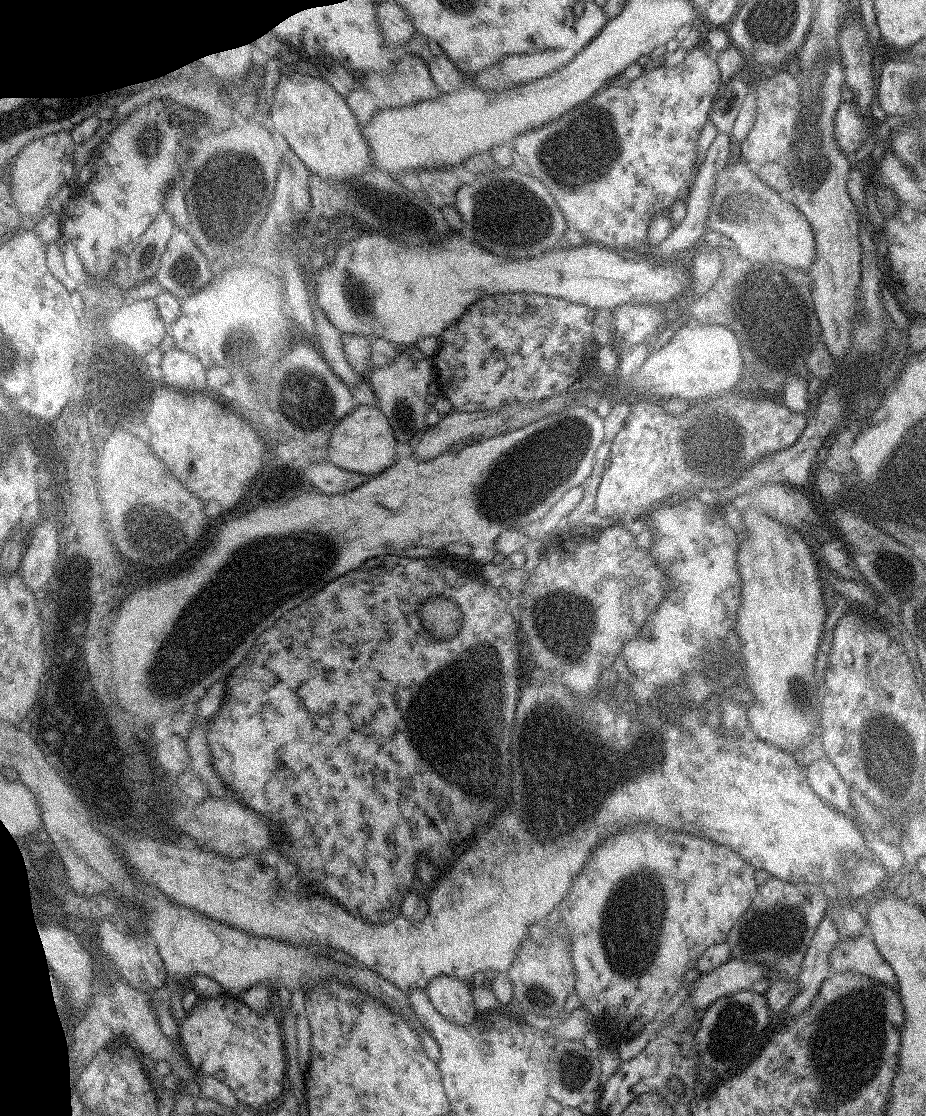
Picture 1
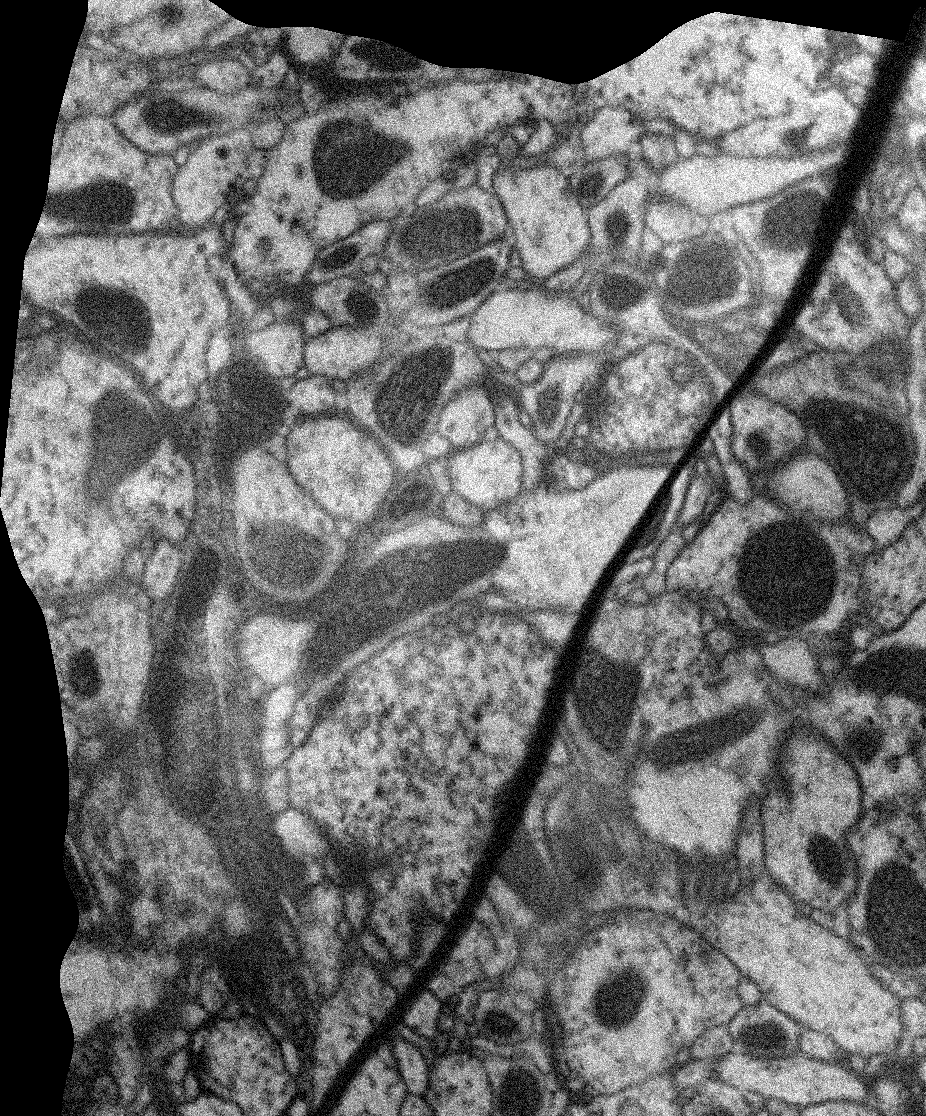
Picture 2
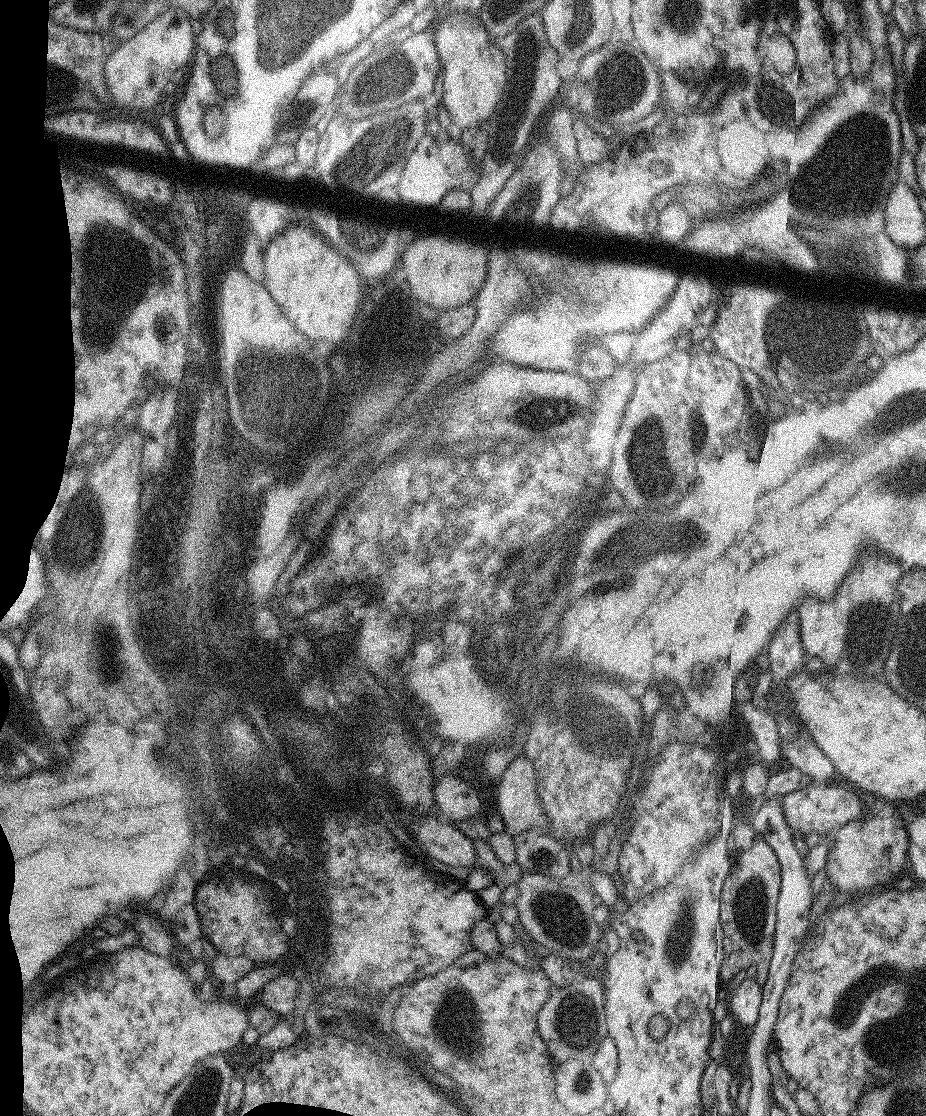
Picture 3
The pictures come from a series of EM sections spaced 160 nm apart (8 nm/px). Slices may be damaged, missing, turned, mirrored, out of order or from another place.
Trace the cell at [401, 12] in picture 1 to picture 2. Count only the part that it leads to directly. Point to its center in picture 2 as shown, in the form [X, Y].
[612, 132]

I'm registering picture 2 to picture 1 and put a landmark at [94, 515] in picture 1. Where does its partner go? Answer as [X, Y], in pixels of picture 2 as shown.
[219, 519]

